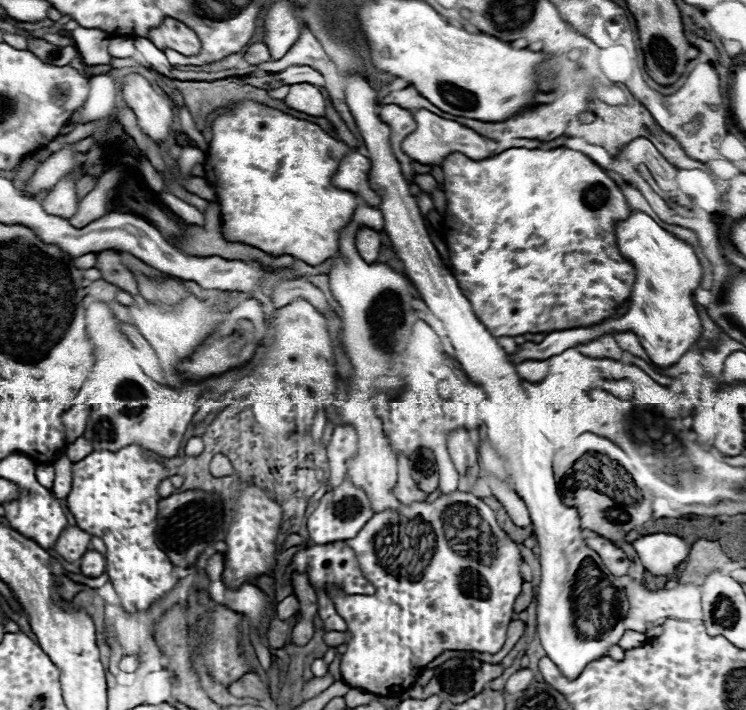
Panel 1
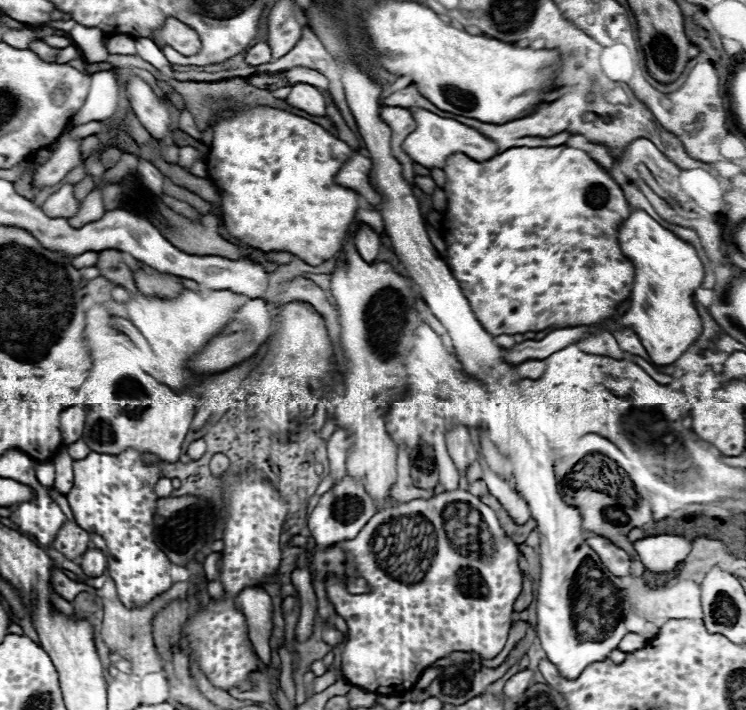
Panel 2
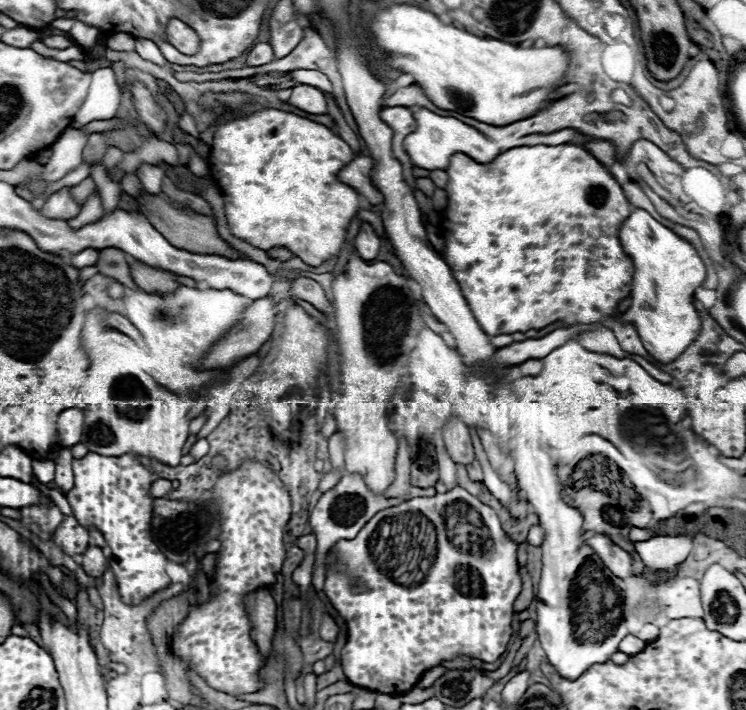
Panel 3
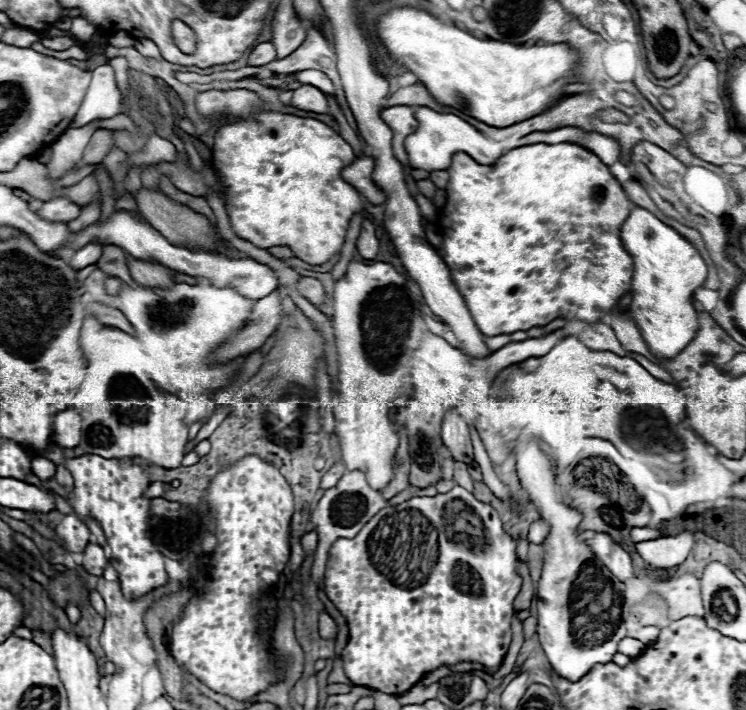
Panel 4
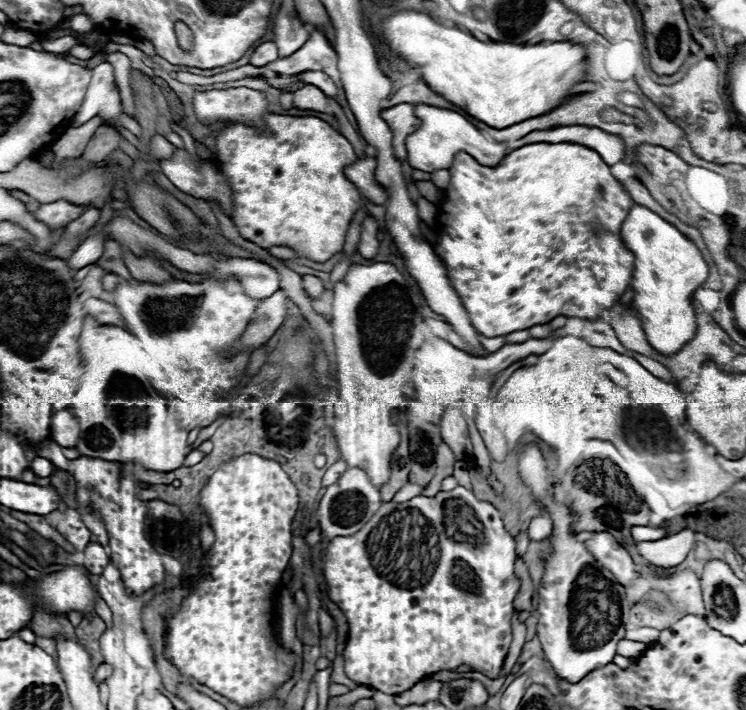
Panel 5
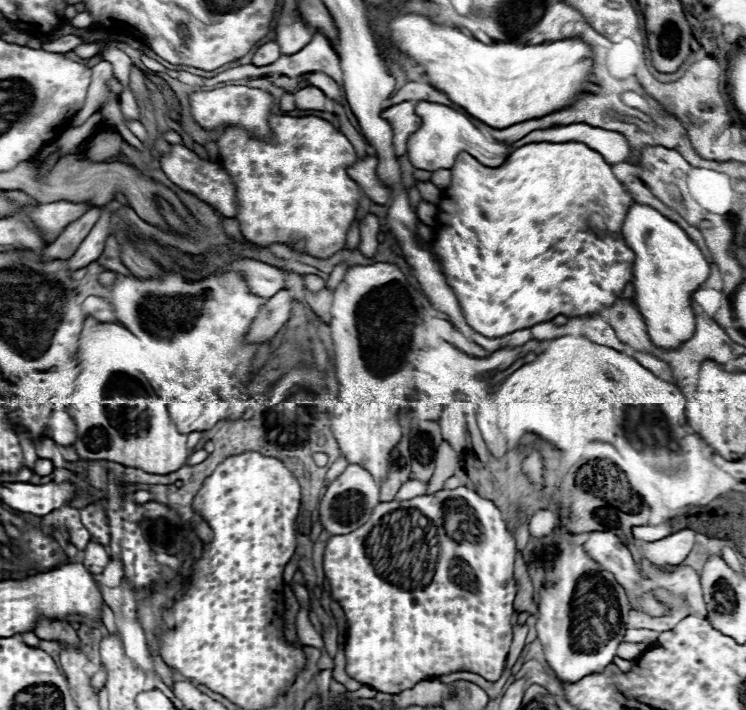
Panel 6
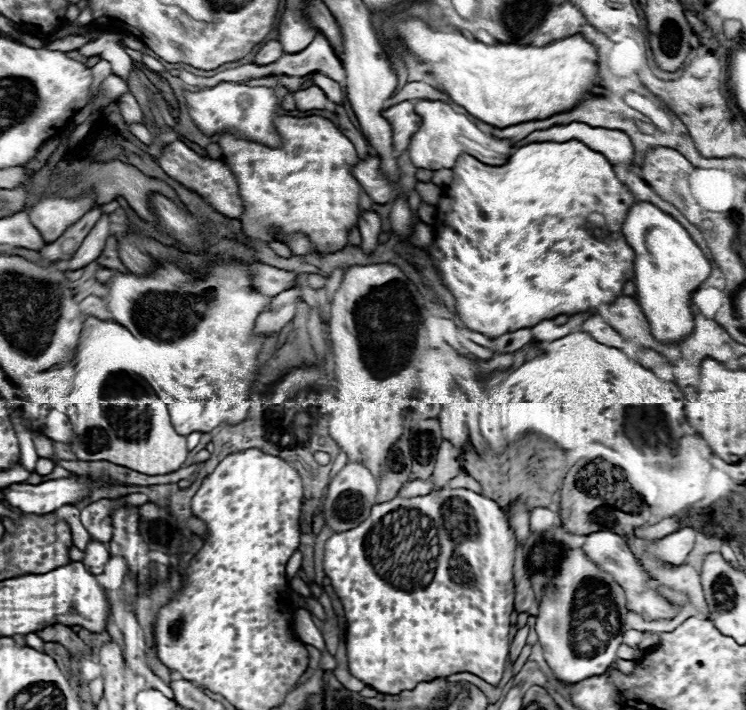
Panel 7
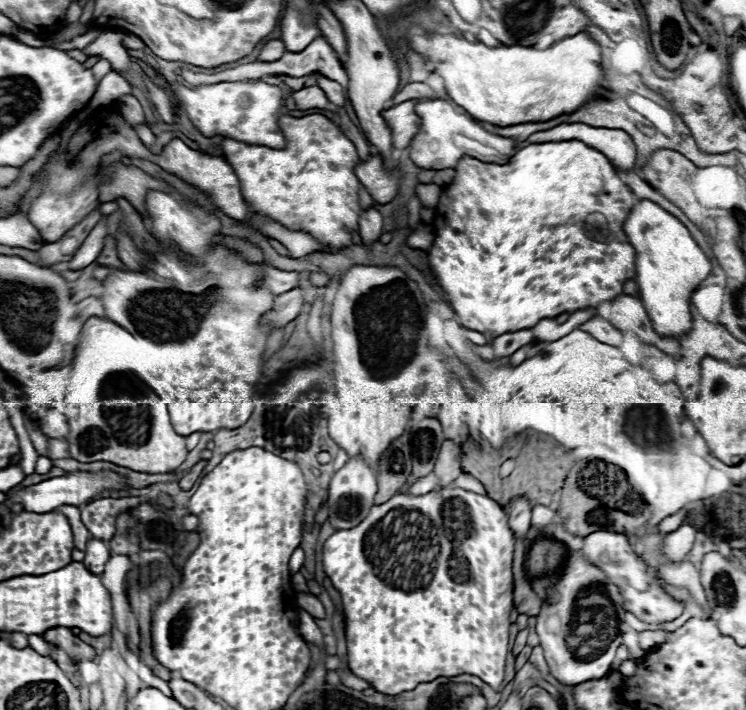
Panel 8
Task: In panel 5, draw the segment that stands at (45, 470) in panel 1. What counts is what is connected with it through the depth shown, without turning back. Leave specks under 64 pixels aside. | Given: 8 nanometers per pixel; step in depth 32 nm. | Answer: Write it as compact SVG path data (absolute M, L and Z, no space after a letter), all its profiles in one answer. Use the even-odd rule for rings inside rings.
M36 458L36 460L32 462L32 472L34 472L36 476L46 478L46 476L50 476L50 474L54 472L54 464L52 464L50 460L46 460L46 458Z

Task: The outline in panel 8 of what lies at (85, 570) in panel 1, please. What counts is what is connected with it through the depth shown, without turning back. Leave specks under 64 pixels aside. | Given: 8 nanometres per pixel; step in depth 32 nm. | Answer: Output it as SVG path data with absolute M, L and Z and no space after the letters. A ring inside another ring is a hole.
M90 538L86 546L86 558L82 560L86 568L94 574L102 574L108 560L110 560L110 548L106 546L106 542L98 538Z

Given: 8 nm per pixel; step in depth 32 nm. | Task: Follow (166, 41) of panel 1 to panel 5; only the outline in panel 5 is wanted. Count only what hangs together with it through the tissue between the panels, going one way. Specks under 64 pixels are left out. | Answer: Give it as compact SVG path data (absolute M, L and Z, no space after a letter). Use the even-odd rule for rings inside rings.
M176 22L176 32L178 32L178 42L180 46L186 50L190 48L190 42L192 42L192 32L190 28L184 24L184 22Z

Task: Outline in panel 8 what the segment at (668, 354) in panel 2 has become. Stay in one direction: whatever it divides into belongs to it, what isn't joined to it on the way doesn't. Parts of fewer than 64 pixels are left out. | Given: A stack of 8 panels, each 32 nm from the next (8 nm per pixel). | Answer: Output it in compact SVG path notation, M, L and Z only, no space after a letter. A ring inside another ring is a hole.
M640 200L632 208L632 212L624 222L624 232L636 250L636 282L640 288L640 298L644 302L644 308L650 320L654 320L654 330L662 332L662 336L678 336L678 332L688 332L692 328L690 292L694 292L694 288L698 288L698 284L706 280L706 276L710 274L712 270L710 258L696 244L688 228L676 216L672 216L652 200Z

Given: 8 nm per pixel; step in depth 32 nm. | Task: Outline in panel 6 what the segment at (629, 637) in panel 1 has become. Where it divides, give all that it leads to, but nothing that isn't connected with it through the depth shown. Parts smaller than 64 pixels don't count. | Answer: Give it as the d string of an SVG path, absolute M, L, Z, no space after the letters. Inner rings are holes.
M622 642L622 644L618 646L618 656L620 656L620 658L626 658L626 660L632 660L632 658L638 658L644 650L646 650L646 646L642 646L642 644Z

